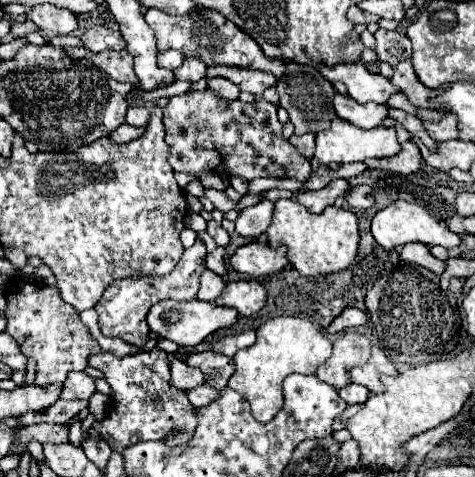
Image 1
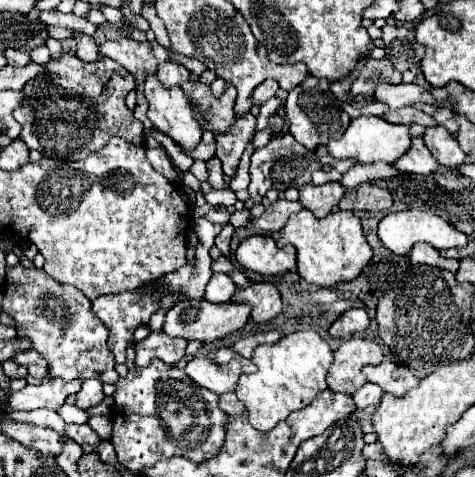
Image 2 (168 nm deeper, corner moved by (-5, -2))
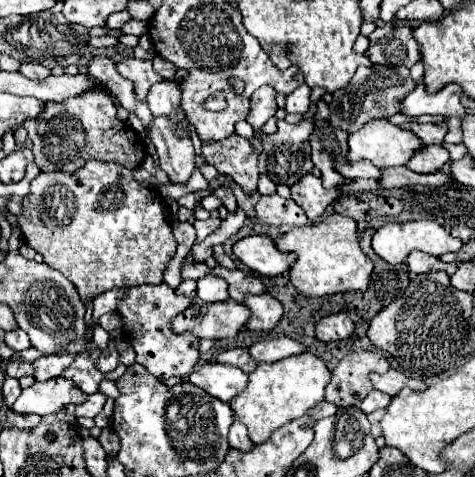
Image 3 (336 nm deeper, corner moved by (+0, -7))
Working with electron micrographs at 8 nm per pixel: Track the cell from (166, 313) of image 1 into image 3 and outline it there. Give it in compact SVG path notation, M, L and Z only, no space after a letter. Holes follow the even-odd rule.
M234 300L214 304L196 302L170 320L170 330L174 334L190 332L200 340L222 340L234 338L248 318L250 310Z

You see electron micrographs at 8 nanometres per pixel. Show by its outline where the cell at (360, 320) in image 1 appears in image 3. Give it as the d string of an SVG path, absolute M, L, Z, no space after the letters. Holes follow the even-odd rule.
M344 312L326 316L316 326L316 338L322 342L338 342L350 338L352 332L354 332L354 322Z

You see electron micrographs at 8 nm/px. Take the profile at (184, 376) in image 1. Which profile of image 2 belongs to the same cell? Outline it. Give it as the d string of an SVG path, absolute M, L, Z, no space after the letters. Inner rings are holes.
M193 357L187 367L185 373L201 387L223 395L227 391L235 391L237 379L243 373L239 363L227 363L227 365L217 365L207 357Z

